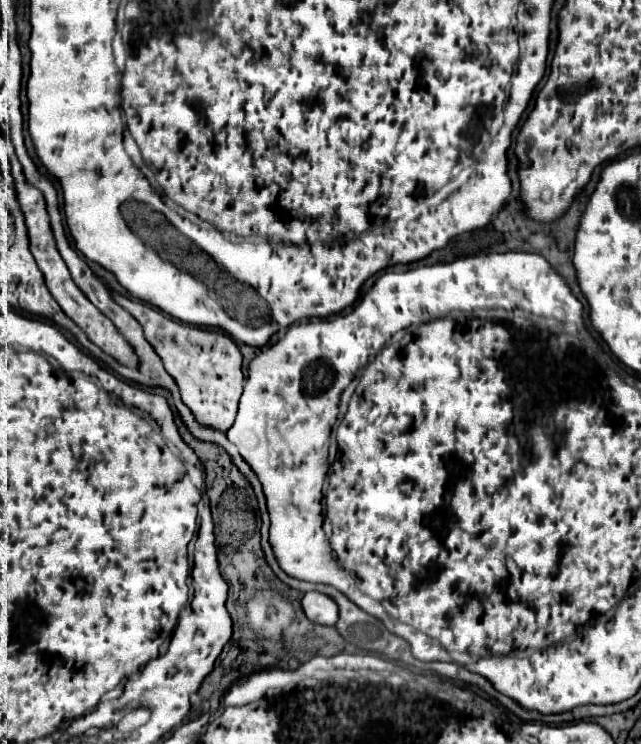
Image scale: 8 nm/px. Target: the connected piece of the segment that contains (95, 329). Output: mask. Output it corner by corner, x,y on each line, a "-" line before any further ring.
10,133
5,134
5,141
7,144
7,150
9,151
9,160
11,165
12,175
15,176
15,188
17,188
17,196
19,196
19,204
23,208
23,216
25,216
25,224
27,224
27,230
29,230
29,240
31,240
31,252
45,276
45,282
47,282
47,288
49,292
53,294
53,298
57,300
57,304
63,308
63,312
77,324
85,330
85,334
89,336
89,340
93,344
97,344
103,352
107,352
109,356
113,356
119,364
123,366
129,366
129,368
137,368
139,366
139,356
135,354
135,348
121,336
121,332
115,328
115,324
105,316
101,314
89,300
87,296
75,286
69,270
67,270
67,264
63,262
57,246
55,246
55,238
53,238
53,232
51,232
51,226
49,226
49,214
45,210
45,198
41,194
41,190
33,188
25,174
23,174
23,168
17,160
14,146
11,141

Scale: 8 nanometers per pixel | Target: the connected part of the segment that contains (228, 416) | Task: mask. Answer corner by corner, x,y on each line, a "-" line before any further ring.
111,292
115,302
123,304
143,326
145,338
161,356
167,374
177,382
183,404
193,412
195,420
209,430
227,432
237,416
239,396
243,392
243,354
237,344
223,332
209,332
203,328
187,326
175,322
173,318
161,314
149,304
129,300
121,294

